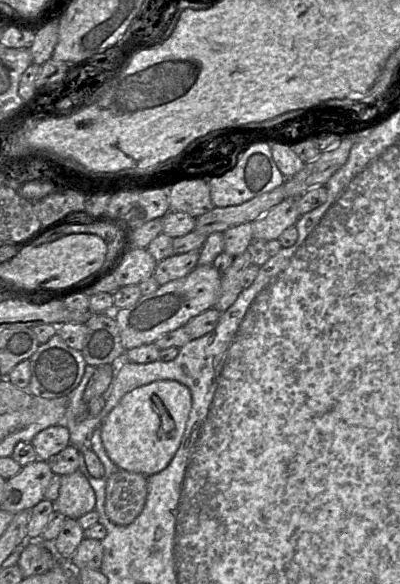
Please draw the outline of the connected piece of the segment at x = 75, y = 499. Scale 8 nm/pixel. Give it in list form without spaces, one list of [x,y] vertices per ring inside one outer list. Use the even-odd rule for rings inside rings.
[[[79,470],[61,476],[59,495],[54,510],[66,518],[78,519],[95,509],[96,498],[87,478]]]

